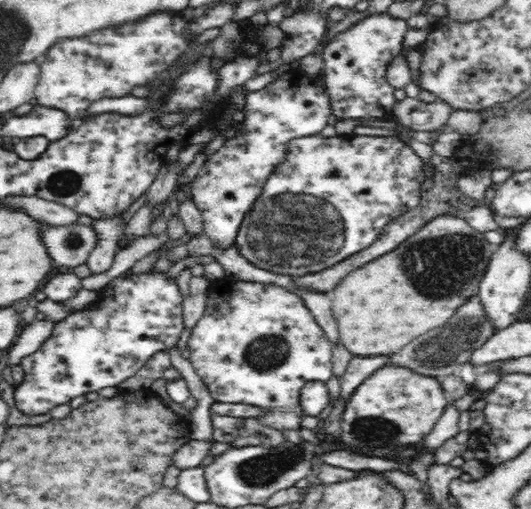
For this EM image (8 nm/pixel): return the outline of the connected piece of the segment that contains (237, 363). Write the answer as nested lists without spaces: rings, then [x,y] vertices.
[[[224,277],[215,282],[209,283],[208,299],[206,301],[207,311],[199,319],[197,325],[192,328],[191,336],[188,340],[190,351],[190,362],[193,364],[199,377],[205,382],[207,389],[211,392],[214,402],[221,403],[245,403],[246,405],[255,405],[263,408],[263,417],[255,417],[261,424],[273,429],[283,431],[284,429],[301,429],[301,417],[305,416],[299,406],[299,392],[307,381],[329,381],[333,377],[333,364],[331,363],[333,345],[325,332],[320,328],[310,309],[304,304],[304,301],[294,293],[287,291],[284,287],[275,284],[266,284],[259,282],[246,282],[238,280],[235,277]]]

